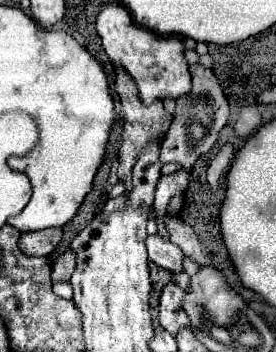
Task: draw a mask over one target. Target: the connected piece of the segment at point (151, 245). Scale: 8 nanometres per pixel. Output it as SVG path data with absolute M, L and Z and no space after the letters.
M159 233L147 237L147 251L149 251L149 259L153 263L157 263L159 267L163 267L171 273L181 273L183 271L185 253L175 243L163 239Z

